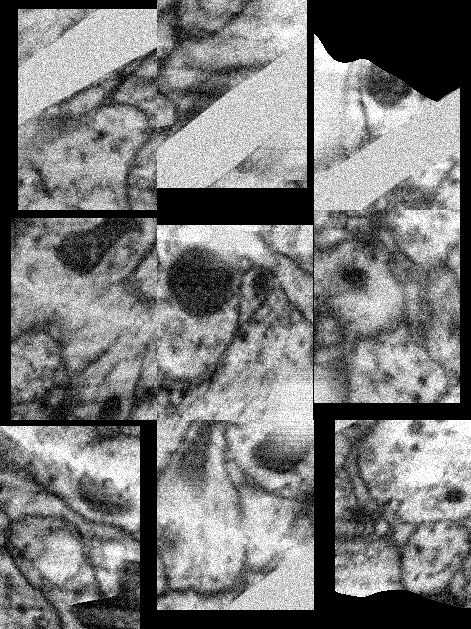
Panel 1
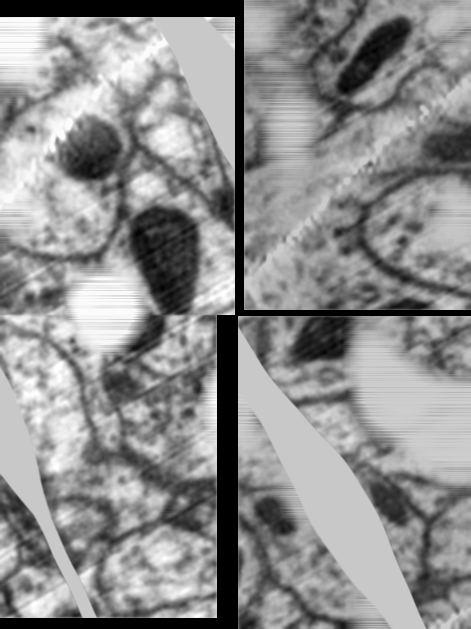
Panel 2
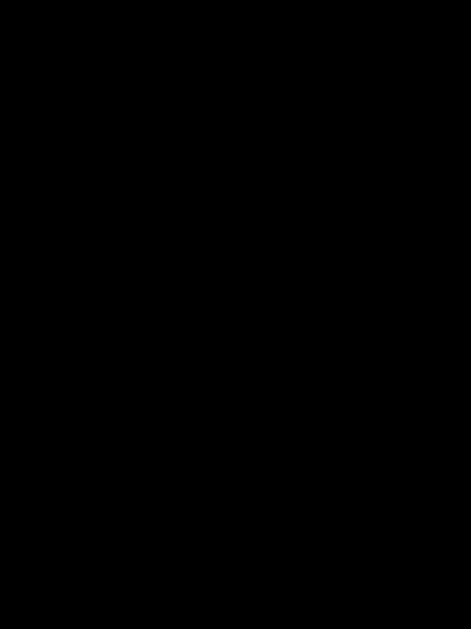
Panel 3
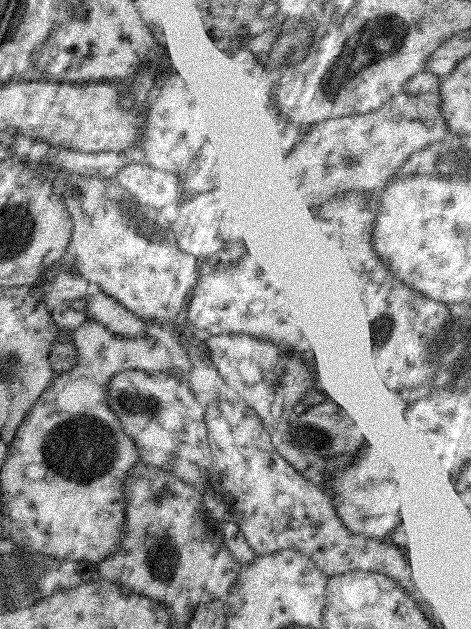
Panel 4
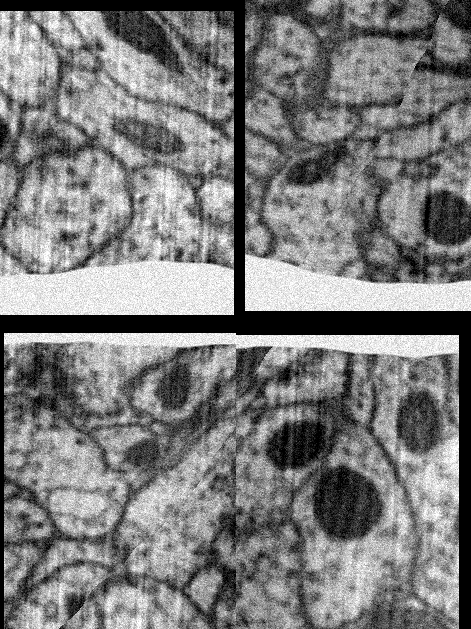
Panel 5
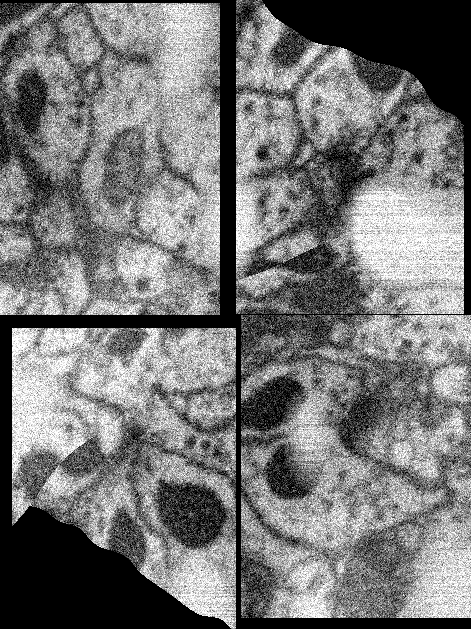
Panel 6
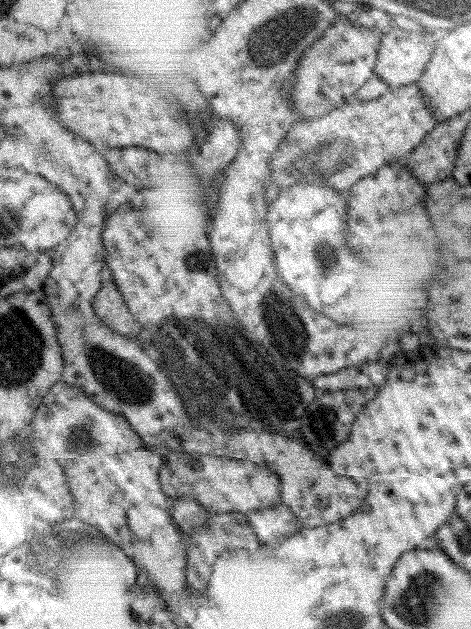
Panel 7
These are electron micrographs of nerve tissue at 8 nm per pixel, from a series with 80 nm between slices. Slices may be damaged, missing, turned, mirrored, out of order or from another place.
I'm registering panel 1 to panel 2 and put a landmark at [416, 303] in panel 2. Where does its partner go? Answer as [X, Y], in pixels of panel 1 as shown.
[167, 277]

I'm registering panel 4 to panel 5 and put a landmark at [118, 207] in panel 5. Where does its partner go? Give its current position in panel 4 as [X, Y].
[392, 228]

